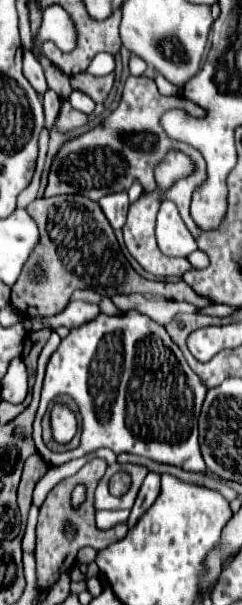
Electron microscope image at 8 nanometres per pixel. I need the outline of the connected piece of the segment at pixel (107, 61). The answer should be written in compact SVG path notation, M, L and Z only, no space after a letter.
M99 53L99 55L93 57L93 61L91 61L87 73L99 77L99 75L111 73L113 69L115 69L115 57L113 57L111 53Z

